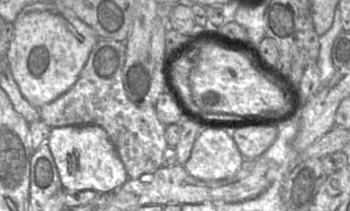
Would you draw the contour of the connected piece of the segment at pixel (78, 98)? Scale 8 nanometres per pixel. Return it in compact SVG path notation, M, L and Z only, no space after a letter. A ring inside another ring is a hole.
M99 39L82 69L78 80L63 95L39 108L40 119L50 127L68 125L99 125L108 134L130 179L138 179L162 167L163 154L168 147L166 127L157 117L155 106L139 107L126 94L123 84L123 69L126 60L125 42L114 39Z

